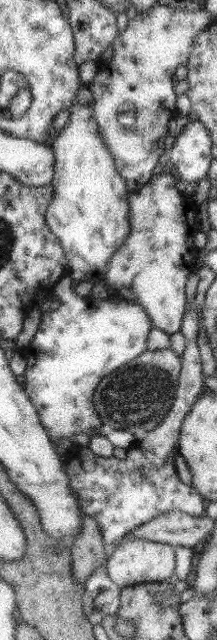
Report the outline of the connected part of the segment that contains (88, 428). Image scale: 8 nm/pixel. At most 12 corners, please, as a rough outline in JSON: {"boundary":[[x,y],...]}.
{"boundary":[[62,276],[19,349],[52,442],[103,427],[94,390],[146,350],[139,305]]}

